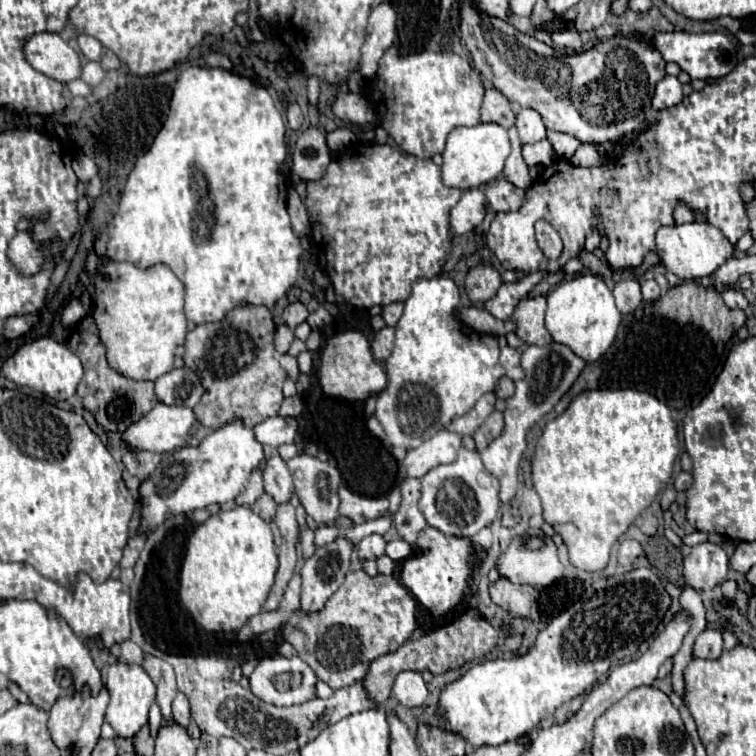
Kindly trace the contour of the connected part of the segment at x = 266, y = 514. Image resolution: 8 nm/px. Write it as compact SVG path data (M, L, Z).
M262 494L254 504L252 510L256 510L256 514L260 514L266 522L272 520L272 498L268 498L268 494Z

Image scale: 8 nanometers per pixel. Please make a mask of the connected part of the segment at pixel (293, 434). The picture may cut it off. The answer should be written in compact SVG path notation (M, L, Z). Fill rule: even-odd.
M272 416L262 420L258 426L254 426L256 438L260 438L262 444L270 446L282 446L282 444L294 444L298 438L298 420L294 416Z

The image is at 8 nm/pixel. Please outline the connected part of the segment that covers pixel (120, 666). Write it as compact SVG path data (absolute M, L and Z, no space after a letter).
M126 662L110 664L108 674L106 674L106 686L110 690L110 704L106 708L106 720L114 728L116 736L132 738L132 734L136 734L136 730L140 730L140 726L148 722L148 710L156 698L156 686L148 678L142 666L126 664Z

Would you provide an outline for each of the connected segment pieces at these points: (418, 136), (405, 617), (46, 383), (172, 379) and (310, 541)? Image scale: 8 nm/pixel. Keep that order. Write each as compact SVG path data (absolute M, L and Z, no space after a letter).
M390 46L390 48L384 52L384 56L380 58L380 62L378 62L378 72L376 72L374 80L368 80L368 88L370 88L370 94L372 94L374 108L376 108L378 116L380 116L382 128L394 138L394 142L398 144L400 150L404 150L404 152L408 152L408 154L414 154L414 156L418 156L418 158L432 158L434 154L442 154L444 144L446 144L446 136L448 136L454 128L458 128L458 126L476 126L476 124L480 122L480 102L482 102L482 96L484 96L482 80L480 80L480 76L470 68L470 62L468 62L466 58L458 56L458 54L452 52L452 50L440 50L440 52L424 50L424 52L416 52L416 54L406 54L406 56L402 56L396 46Z
M364 570L348 572L344 584L328 598L322 610L296 610L282 626L282 640L290 642L298 656L330 688L352 686L362 680L372 660L394 652L416 628L416 600L394 576L368 576Z
M38 338L30 344L20 346L2 366L2 374L18 384L18 386L28 386L32 390L38 390L54 400L68 400L70 396L76 394L76 386L82 378L82 364L80 358L70 352L64 344L52 340L52 338Z
M188 368L172 370L164 376L160 376L154 384L156 384L156 388L154 388L156 398L168 406L192 408L198 404L202 392L204 392L200 378Z
M302 528L302 554L304 558L310 558L314 554L314 532L310 528Z

